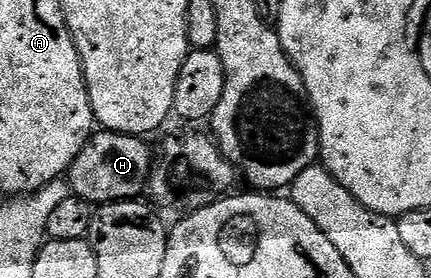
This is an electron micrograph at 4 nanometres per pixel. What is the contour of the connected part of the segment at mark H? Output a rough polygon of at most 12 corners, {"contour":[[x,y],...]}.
{"contour":[[96,131],[65,173],[93,206],[142,197],[146,139]]}

